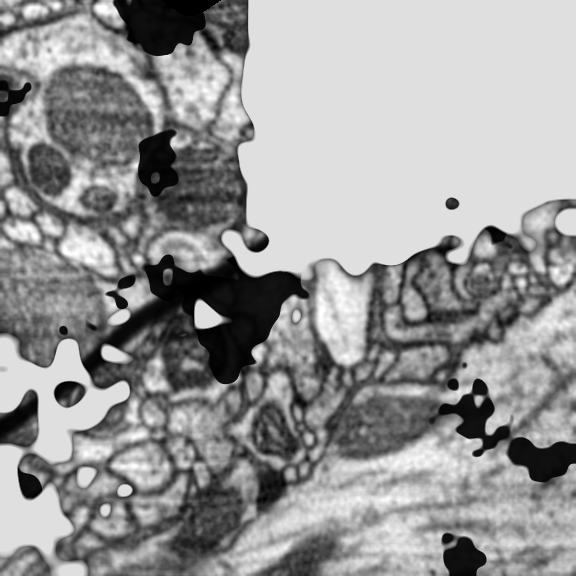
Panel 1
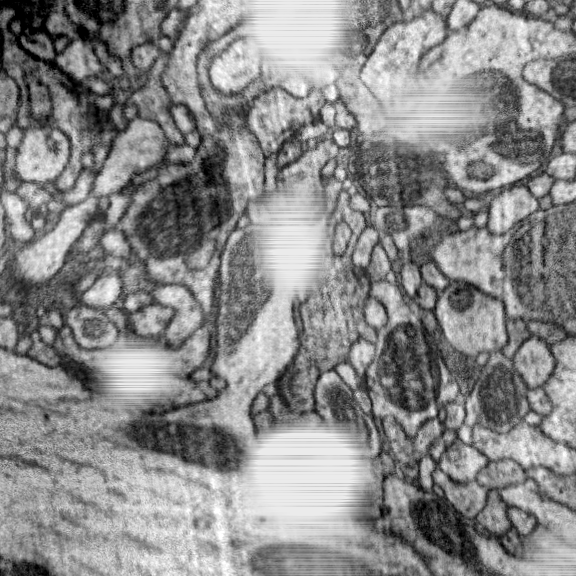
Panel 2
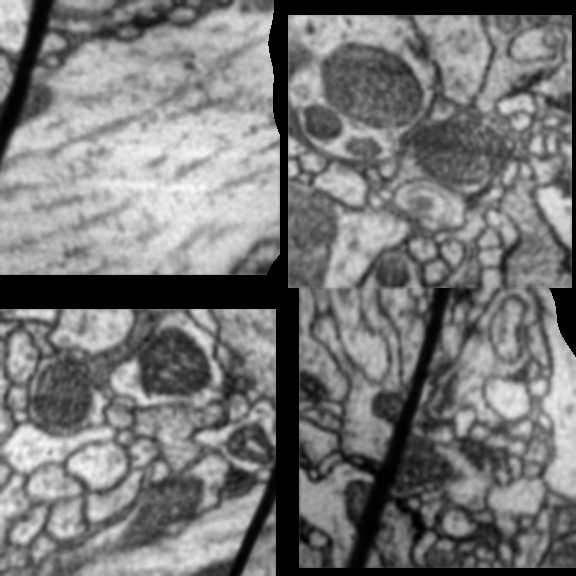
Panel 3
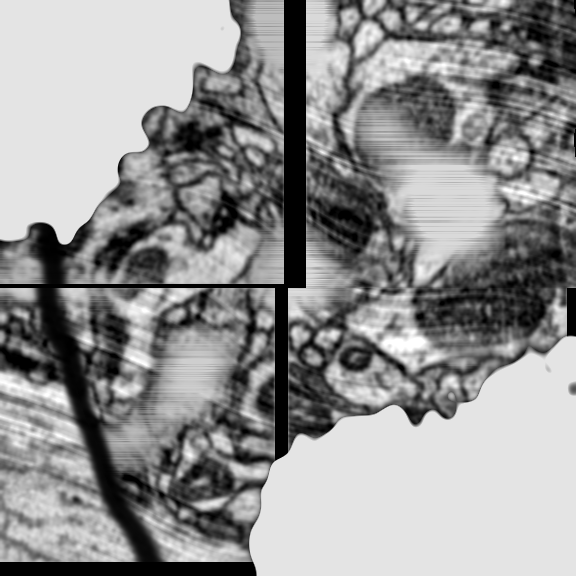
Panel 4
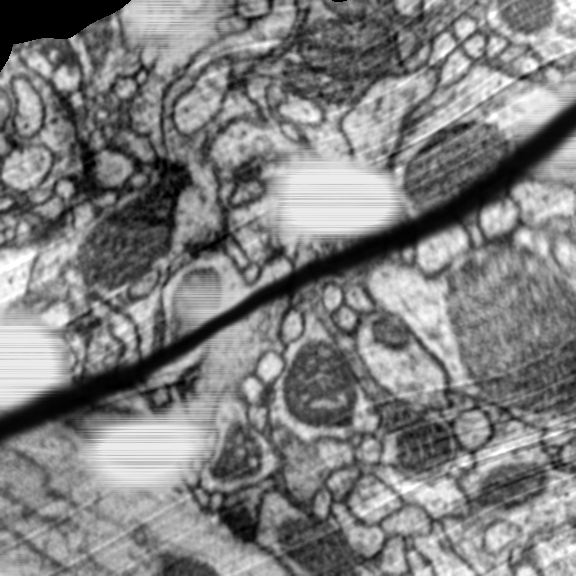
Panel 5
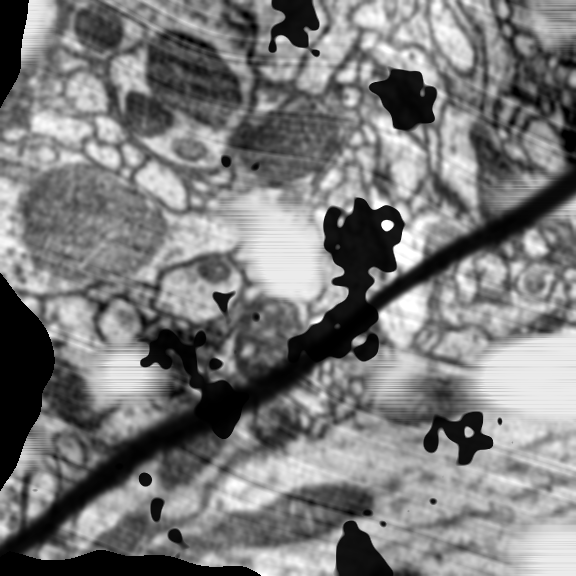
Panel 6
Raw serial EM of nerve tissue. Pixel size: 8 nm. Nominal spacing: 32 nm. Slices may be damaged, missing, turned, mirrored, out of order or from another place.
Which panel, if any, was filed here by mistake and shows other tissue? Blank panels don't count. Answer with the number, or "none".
none

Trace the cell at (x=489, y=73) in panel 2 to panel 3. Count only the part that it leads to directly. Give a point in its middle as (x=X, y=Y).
(x=368, y=84)

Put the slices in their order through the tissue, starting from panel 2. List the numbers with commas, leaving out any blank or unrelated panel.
2, 6, 5, 1, 3, 4

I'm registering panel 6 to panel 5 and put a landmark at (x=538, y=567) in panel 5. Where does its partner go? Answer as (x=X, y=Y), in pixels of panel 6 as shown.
(x=30, y=475)

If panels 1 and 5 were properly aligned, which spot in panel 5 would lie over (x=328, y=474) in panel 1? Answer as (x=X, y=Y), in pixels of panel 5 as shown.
(x=178, y=496)

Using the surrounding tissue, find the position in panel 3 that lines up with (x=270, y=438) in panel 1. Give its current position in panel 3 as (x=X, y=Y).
(x=247, y=446)

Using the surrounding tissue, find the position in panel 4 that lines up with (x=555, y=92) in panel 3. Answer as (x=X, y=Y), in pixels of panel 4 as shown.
(x=209, y=122)

